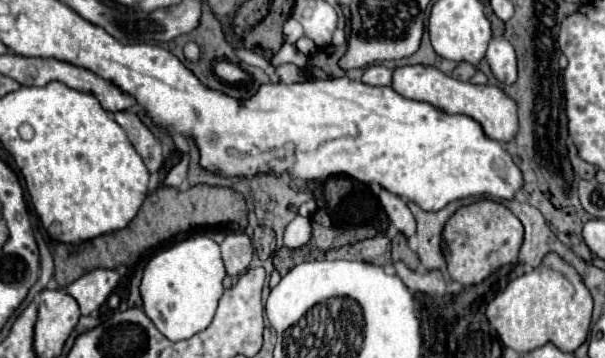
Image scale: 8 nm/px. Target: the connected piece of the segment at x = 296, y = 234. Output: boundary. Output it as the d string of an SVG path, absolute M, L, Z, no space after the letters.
M297 215L285 229L285 245L289 249L299 249L307 245L311 239L311 221L307 217Z

